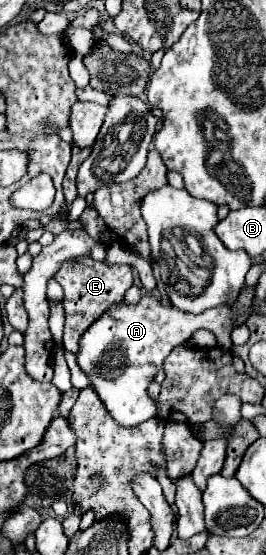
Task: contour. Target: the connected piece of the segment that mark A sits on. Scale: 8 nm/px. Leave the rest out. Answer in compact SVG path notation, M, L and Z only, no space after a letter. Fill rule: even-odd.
M147 294L137 304L119 302L103 312L103 316L95 320L81 336L77 364L91 380L91 388L97 392L113 420L121 426L137 426L149 418L155 418L159 412L159 406L147 394L147 388L161 370L169 352L201 328L211 330L221 348L231 350L231 326L231 306L211 308L199 316L187 316L187 312L175 312L175 308L163 306L155 296Z

